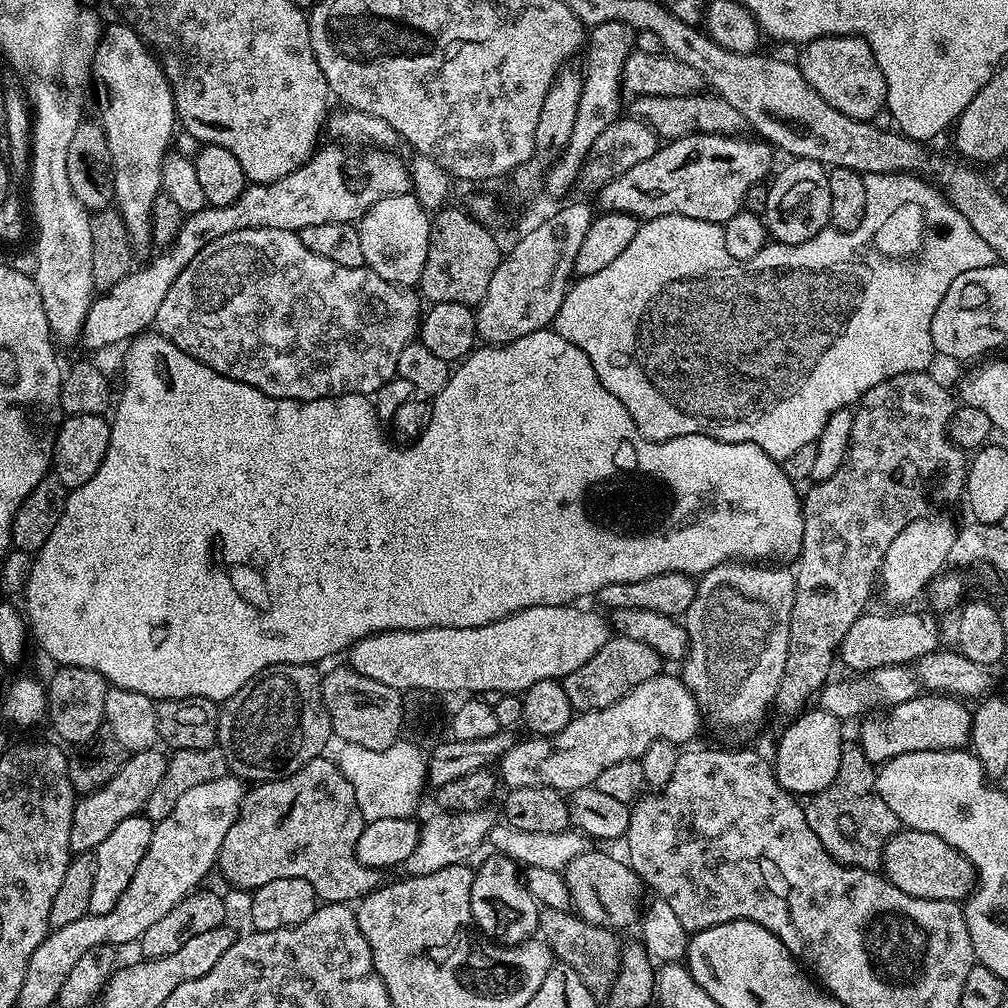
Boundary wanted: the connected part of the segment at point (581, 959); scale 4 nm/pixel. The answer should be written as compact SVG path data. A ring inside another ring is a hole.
M541 907L538 936L548 945L553 957L559 963L570 966L570 970L574 970L574 974L578 974L578 978L582 978L582 982L586 982L586 986L594 994L607 993L612 987L620 968L622 951L622 940L616 937L619 935L613 929L594 926L572 910Z

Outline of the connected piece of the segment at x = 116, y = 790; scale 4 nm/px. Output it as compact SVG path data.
M160 750L131 753L125 759L122 770L106 782L98 790L81 795L74 806L74 818L70 822L70 846L73 853L88 854L101 844L103 839L118 826L118 822L126 822L126 818L141 815L148 807L150 794L162 782L162 774L166 774L168 756Z

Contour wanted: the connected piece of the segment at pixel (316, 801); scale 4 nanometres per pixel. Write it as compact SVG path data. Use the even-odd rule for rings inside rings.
M324 759L306 762L302 770L277 780L257 783L245 791L240 813L226 833L218 861L218 872L234 887L255 890L266 886L266 882L274 882L274 878L302 878L314 886L317 897L325 904L359 902L381 887L381 873L362 866L356 857L356 843L366 821L358 806L358 798L354 798L354 786L346 782L335 759Z

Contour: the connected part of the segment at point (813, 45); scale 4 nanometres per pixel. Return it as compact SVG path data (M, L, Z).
M820 36L817 40L810 40L799 49L800 60L798 67L802 78L810 82L818 94L834 110L846 114L855 120L877 119L879 112L885 111L888 103L886 78L874 58L874 50L860 36Z

